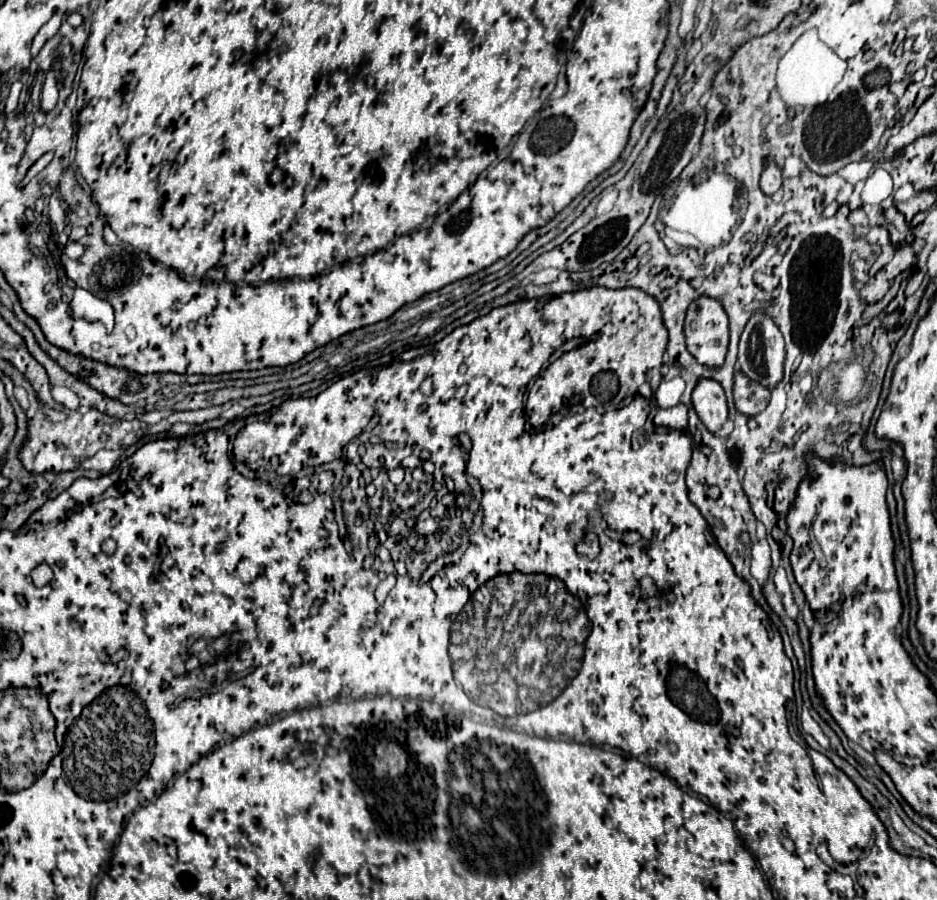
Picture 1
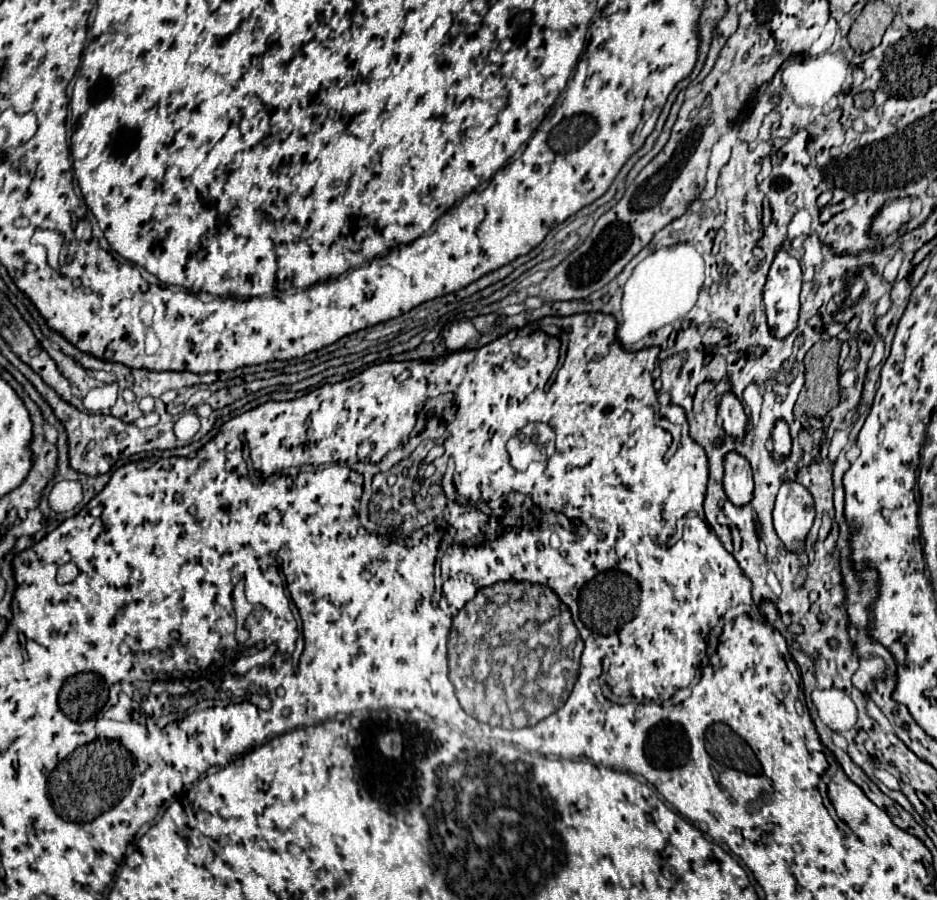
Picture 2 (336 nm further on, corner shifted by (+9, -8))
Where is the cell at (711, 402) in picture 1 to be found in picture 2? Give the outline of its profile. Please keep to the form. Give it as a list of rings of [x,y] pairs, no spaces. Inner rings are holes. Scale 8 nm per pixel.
[[[731,450],[723,458],[723,468],[725,468],[723,488],[725,488],[727,498],[737,506],[749,504],[751,492],[753,492],[753,478],[751,478],[749,462],[739,452]]]

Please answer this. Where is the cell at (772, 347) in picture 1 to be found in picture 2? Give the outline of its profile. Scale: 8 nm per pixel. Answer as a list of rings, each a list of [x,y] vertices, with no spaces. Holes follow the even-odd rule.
[[[775,420],[771,430],[771,440],[773,440],[773,450],[777,456],[785,458],[787,452],[791,452],[791,436],[789,436],[789,426],[785,420]]]

